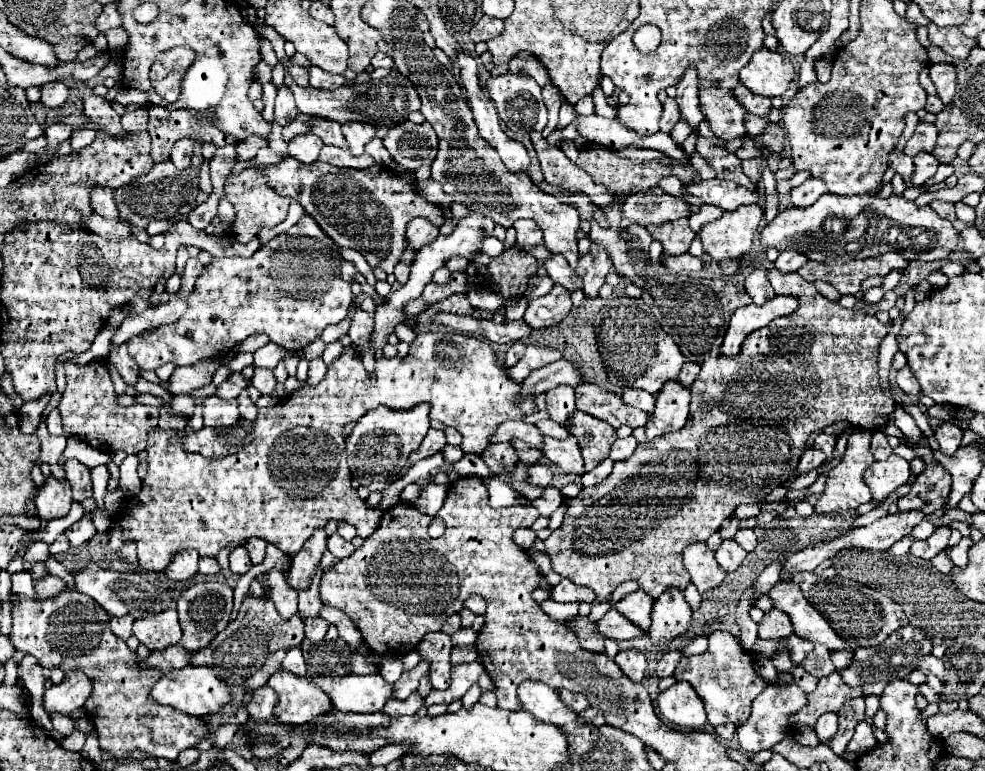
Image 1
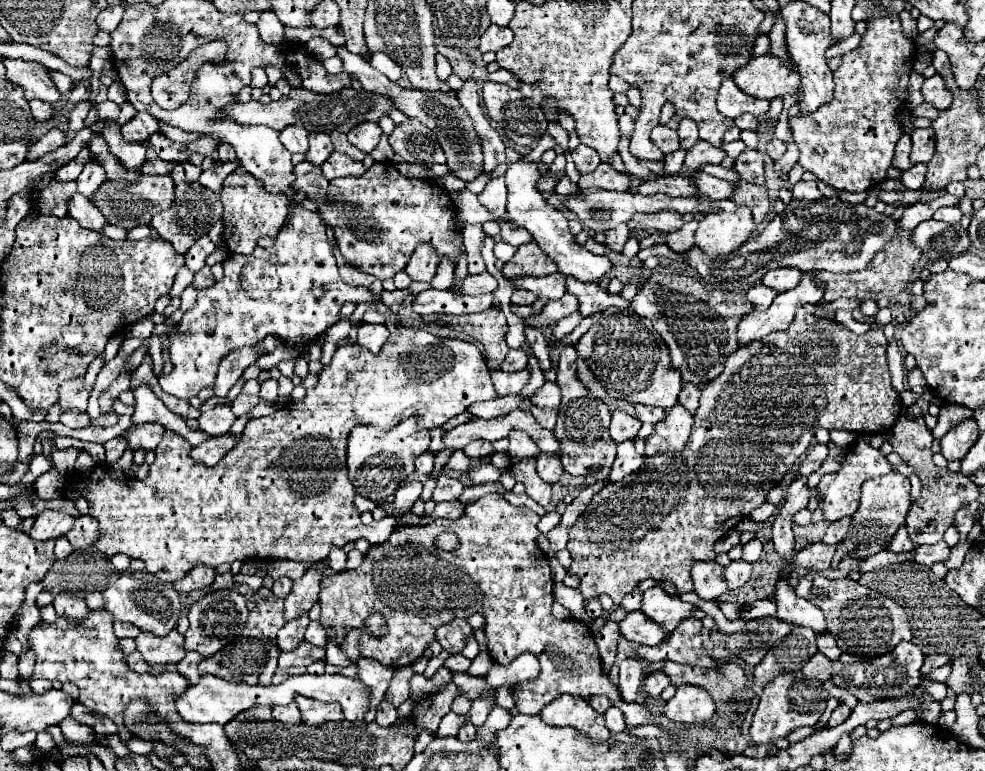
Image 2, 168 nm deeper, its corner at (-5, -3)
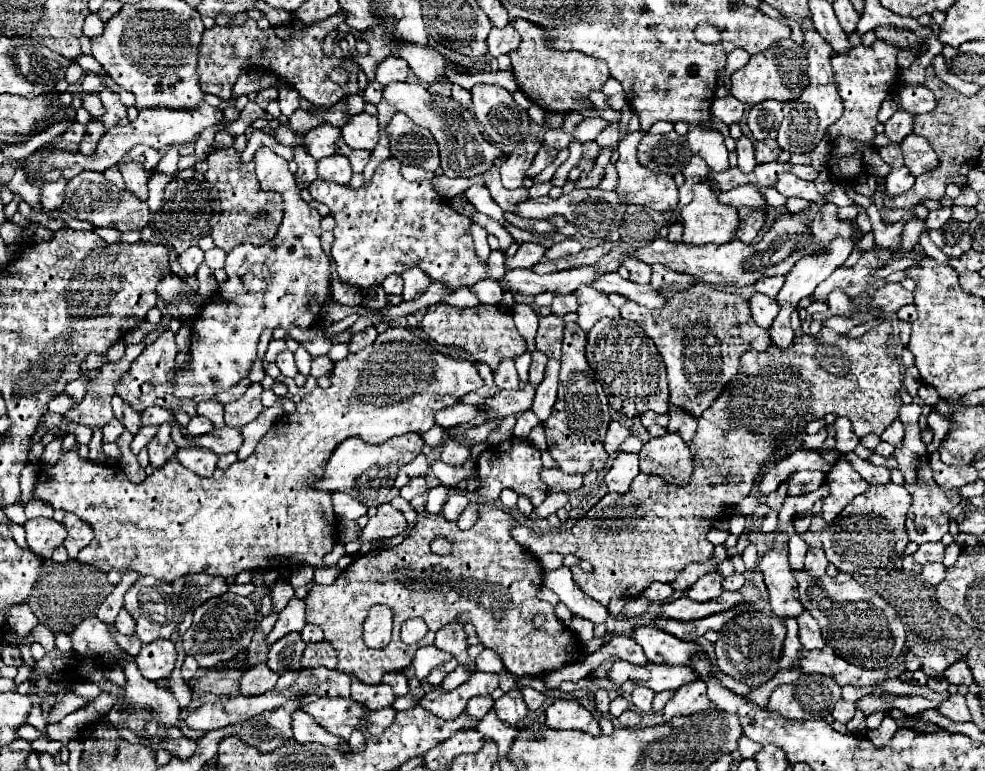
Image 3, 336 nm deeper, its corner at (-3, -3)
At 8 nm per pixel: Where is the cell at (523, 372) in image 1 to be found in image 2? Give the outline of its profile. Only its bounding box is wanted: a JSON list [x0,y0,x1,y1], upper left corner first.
[491,368,531,396]

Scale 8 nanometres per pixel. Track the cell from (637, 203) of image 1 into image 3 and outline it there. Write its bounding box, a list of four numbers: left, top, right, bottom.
[545,240,581,260]

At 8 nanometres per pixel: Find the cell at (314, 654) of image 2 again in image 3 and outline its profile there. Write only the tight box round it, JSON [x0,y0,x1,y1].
[301,642,337,670]

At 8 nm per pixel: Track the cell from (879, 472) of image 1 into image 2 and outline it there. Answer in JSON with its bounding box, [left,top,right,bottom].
[835,472,911,562]

